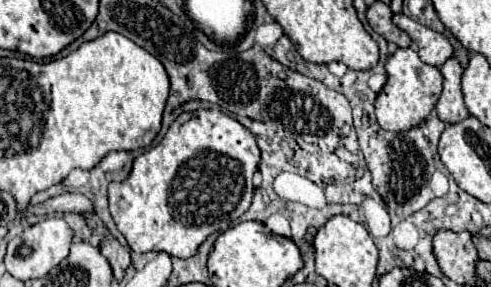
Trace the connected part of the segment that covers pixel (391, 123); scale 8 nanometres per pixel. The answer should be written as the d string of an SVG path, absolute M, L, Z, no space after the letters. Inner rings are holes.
M399 48L395 54L391 54L385 64L385 70L387 70L387 84L383 86L375 102L377 122L383 130L407 132L419 126L435 108L439 94L443 90L443 74L439 68L421 62L419 54L413 48Z

